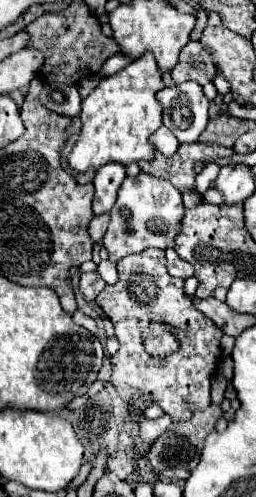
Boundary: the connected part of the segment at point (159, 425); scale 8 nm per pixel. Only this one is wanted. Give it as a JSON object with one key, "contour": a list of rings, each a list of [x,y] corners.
{"contour":[[[161,416],[161,418],[157,418],[157,420],[151,420],[151,422],[147,422],[147,426],[145,426],[145,432],[147,432],[147,436],[151,438],[151,440],[155,440],[155,438],[159,438],[167,428],[171,426],[171,420],[169,420],[169,416]]]}

